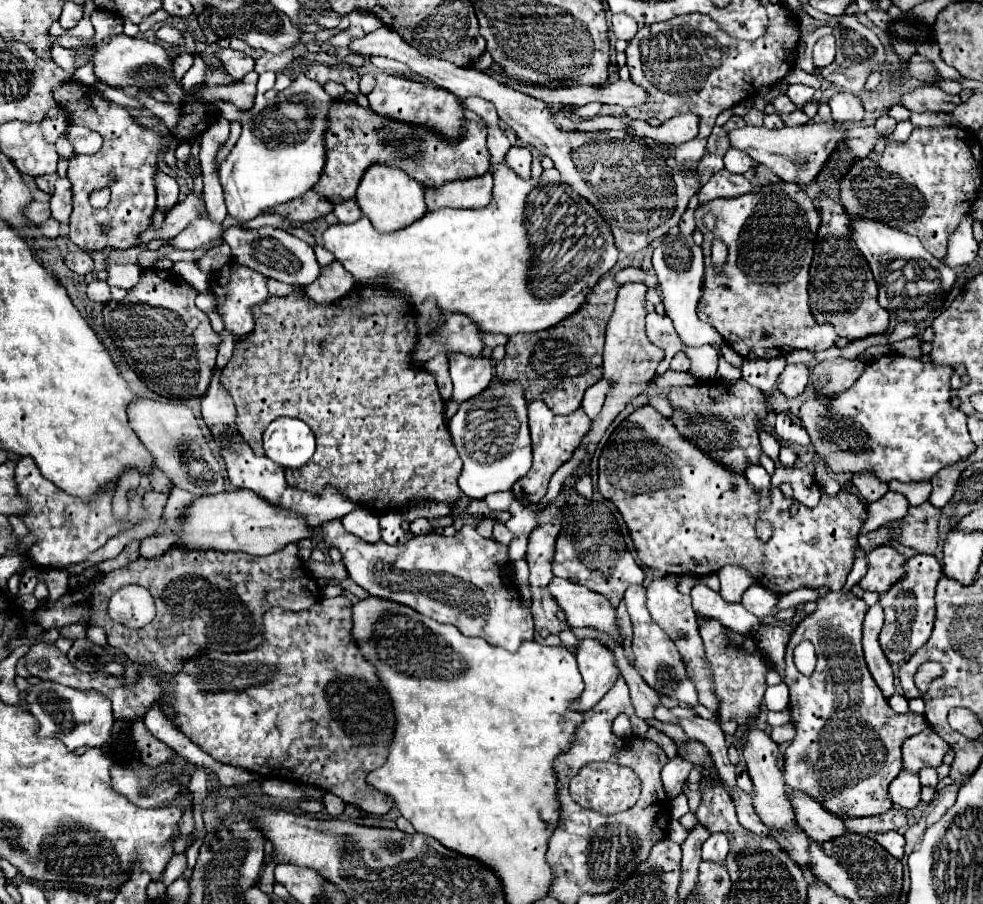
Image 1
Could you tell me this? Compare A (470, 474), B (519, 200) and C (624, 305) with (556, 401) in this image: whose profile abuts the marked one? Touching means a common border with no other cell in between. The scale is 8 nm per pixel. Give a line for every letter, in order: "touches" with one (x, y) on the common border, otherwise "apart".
A: touches (518, 384)
B: touches (566, 317)
C: touches (605, 332)

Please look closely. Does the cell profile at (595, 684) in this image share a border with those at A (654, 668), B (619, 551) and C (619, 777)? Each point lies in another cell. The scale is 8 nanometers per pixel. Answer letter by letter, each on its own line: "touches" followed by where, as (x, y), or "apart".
A: apart
B: apart
C: apart

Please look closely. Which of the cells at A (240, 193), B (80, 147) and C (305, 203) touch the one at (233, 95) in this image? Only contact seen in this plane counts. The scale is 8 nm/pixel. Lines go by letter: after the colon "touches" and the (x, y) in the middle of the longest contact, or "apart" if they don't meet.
A: touches (233, 103)
B: apart
C: apart

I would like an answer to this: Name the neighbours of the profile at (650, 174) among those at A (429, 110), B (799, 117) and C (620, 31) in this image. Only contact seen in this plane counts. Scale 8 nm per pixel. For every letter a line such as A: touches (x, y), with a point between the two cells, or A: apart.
A: touches (440, 87)
B: apart
C: apart

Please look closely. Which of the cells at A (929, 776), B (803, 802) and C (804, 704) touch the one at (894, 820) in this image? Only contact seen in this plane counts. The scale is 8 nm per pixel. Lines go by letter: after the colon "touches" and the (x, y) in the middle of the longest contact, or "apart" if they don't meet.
A: apart
B: touches (845, 826)
C: touches (868, 815)

